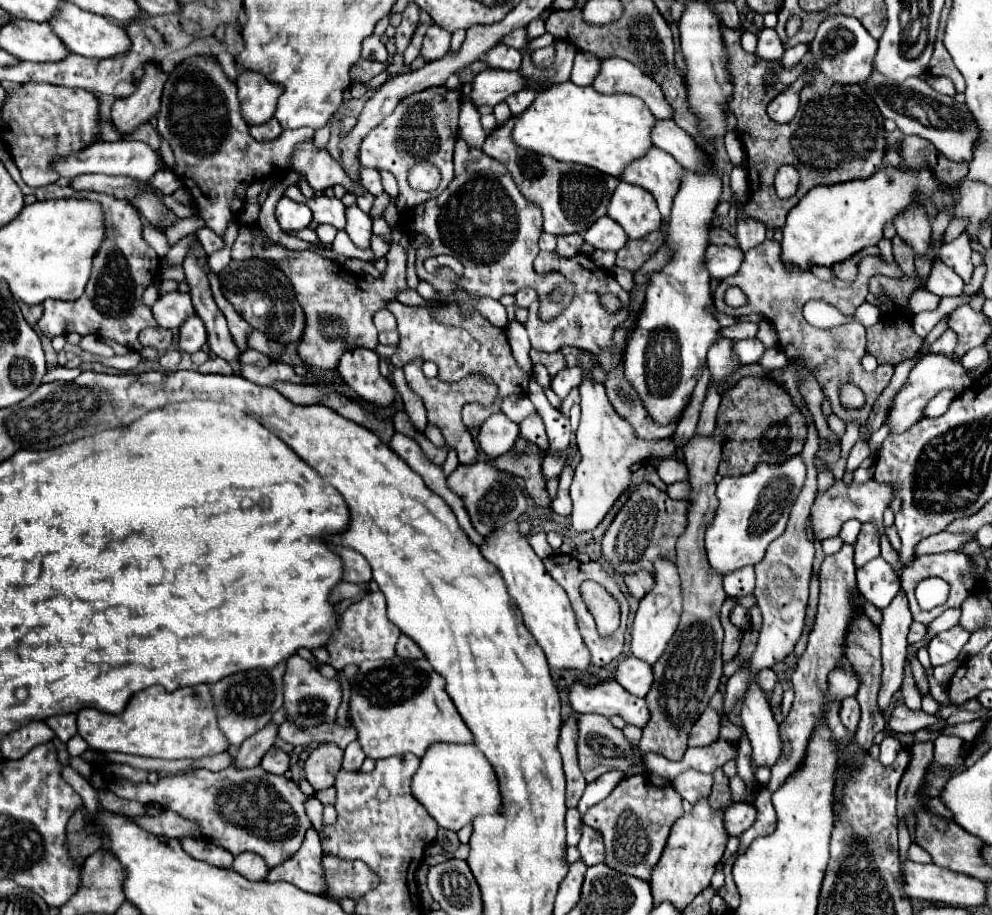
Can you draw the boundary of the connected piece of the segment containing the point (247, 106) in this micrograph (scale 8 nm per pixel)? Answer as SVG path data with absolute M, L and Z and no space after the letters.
M242 71L238 75L236 87L238 99L242 101L242 117L246 123L266 123L274 117L276 101L282 93L278 83L268 83L264 75L258 75L258 71Z

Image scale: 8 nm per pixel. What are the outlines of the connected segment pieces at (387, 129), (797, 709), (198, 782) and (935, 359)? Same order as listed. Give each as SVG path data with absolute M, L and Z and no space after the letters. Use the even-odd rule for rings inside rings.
M430 87L426 91L414 93L408 99L400 101L394 113L388 115L378 127L374 127L368 133L368 137L362 141L360 165L374 167L374 169L388 169L396 177L398 187L400 187L400 195L396 197L398 211L408 211L416 207L418 203L438 197L452 181L454 177L452 151L454 151L456 137L458 137L458 113L460 113L460 93L458 91L448 91L446 87ZM422 159L432 161L442 173L442 181L438 189L432 193L414 191L406 179L408 169Z
M844 545L836 555L830 555L824 559L822 567L820 567L820 603L818 603L818 615L816 615L816 623L814 623L814 629L810 631L810 639L808 639L808 647L806 651L798 657L796 661L796 667L794 667L794 673L792 673L792 685L794 685L794 691L796 691L796 697L794 697L794 703L792 703L792 709L788 713L788 717L784 719L784 723L780 725L780 741L782 741L782 753L778 757L778 763L774 763L774 767L770 769L772 771L772 777L768 781L768 785L764 785L760 789L760 793L756 795L754 799L754 807L758 807L758 819L754 821L754 825L742 833L740 837L740 851L738 853L744 853L750 843L756 839L756 837L762 837L762 835L770 835L774 829L776 829L776 811L772 809L772 793L786 781L786 777L790 773L794 773L798 767L800 767L800 761L806 753L806 743L812 735L812 729L816 727L820 715L822 715L822 701L826 699L826 689L828 689L828 673L834 669L834 667L840 667L840 659L842 659L842 643L844 643L844 637L846 637L846 629L852 621L852 615L856 611L856 603L862 603L864 607L864 613L874 623L879 626L882 621L882 611L876 609L874 605L866 603L858 589L856 589L856 567L854 567L854 561L852 561L852 555L854 555L854 547L852 545ZM788 743L790 751L788 755L784 753L784 745Z
M228 767L220 773L196 769L158 777L154 785L148 781L114 781L109 789L122 799L138 801L142 805L160 805L162 809L170 809L184 819L196 821L206 841L230 851L232 855L252 851L260 855L270 869L290 859L290 855L294 855L302 845L306 831L312 827L312 821L304 809L308 797L298 789L298 785L284 775L270 775L262 769Z
M936 353L936 355L926 355L922 357L916 367L910 373L908 383L902 387L902 391L894 397L894 405L888 413L886 423L890 425L892 433L904 433L906 429L910 429L916 421L922 419L922 409L924 405L942 389L954 389L954 391L964 391L966 387L972 385L972 377L970 371L966 371L958 361L954 361L952 357L944 355L944 353Z

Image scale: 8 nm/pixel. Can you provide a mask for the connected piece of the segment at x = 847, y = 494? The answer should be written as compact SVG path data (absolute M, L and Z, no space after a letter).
M870 479L866 483L850 483L850 485L846 485L842 481L834 481L824 493L816 495L816 501L812 505L810 529L812 529L814 541L824 541L824 539L836 537L848 519L858 519L862 523L866 523L866 521L876 523L882 531L882 539L886 539L884 537L884 525L882 525L882 513L890 505L890 499L892 499L890 489L892 489L890 485L876 483L874 479Z

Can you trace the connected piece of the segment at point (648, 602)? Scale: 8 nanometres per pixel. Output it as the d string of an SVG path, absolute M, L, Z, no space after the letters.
M656 559L654 561L654 587L648 591L646 599L640 599L640 605L634 617L632 643L630 643L632 655L650 665L656 663L678 627L680 613L682 613L682 591L680 591L680 577L678 577L676 563L670 559Z

